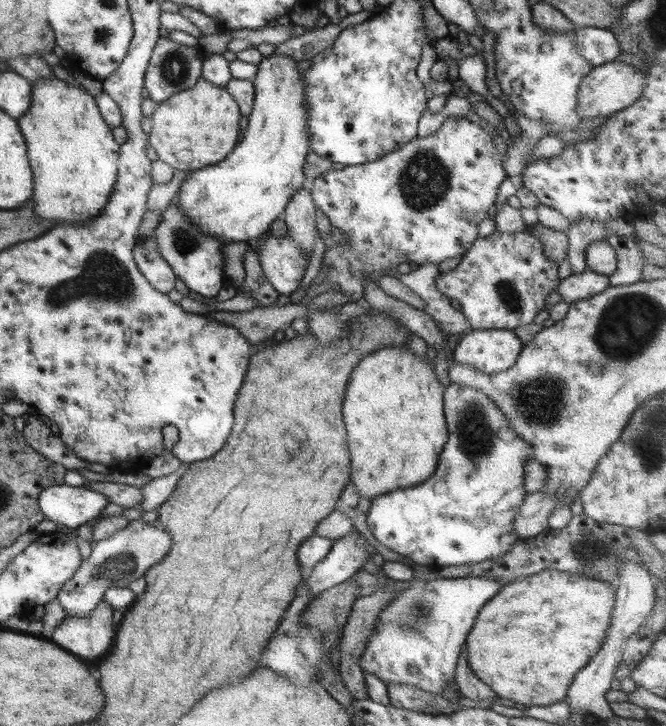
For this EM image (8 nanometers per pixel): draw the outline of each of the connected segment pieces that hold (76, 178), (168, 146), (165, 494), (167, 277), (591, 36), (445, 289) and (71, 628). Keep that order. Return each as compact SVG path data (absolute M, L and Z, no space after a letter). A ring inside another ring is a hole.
M48 78L44 82L32 85L32 102L24 116L17 119L21 133L28 148L28 160L32 166L34 180L34 212L44 218L60 224L88 224L98 218L108 204L108 198L114 190L118 176L119 150L121 144L116 142L112 129L106 125L100 115L96 100L87 90L77 84L69 84L59 78Z
M200 77L198 82L173 94L168 100L159 103L152 114L152 130L148 133L149 145L156 150L159 159L170 164L175 170L193 171L222 162L236 148L240 138L240 118L242 113L236 100L226 86L214 86Z
M182 463L182 468L176 470L174 474L166 476L164 478L153 478L144 484L141 488L144 494L144 501L138 503L136 508L138 510L144 509L144 512L152 512L152 510L157 510L157 508L166 502L172 491L178 485L178 481L182 478L182 475L188 470L189 463Z
M156 235L137 237L133 247L133 260L150 285L165 295L174 290L176 275L160 254Z
M576 27L575 49L593 67L615 61L622 50L616 35L608 29Z
M496 229L486 237L478 237L472 247L462 256L454 270L440 273L436 280L442 295L454 300L462 307L461 312L468 318L471 330L510 329L533 323L534 318L546 309L546 298L559 287L559 264L549 260L544 244L528 231L502 233Z
M100 602L86 618L66 616L52 631L52 642L80 660L94 660L110 652L116 634L114 608Z

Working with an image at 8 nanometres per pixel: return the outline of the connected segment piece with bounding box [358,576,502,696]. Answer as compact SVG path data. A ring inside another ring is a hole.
M444 578L408 581L388 605L378 611L376 626L358 657L362 672L374 674L384 684L408 684L429 694L442 696L455 680L455 668L476 612L500 590L502 584L492 578Z

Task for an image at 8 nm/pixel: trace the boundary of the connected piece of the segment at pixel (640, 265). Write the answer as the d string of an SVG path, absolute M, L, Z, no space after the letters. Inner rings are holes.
M610 234L606 242L614 247L617 255L617 270L609 275L610 286L625 286L642 281L642 272L647 261L635 235Z

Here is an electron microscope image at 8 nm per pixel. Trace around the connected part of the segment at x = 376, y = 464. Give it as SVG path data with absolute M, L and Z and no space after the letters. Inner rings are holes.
M404 346L384 348L364 358L356 366L356 372L352 372L346 386L342 414L350 452L349 482L354 484L358 496L373 501L392 490L412 488L420 482L426 482L434 474L439 454L450 434L444 416L444 391L444 386L436 377L435 366L430 365L427 358L412 354Z

